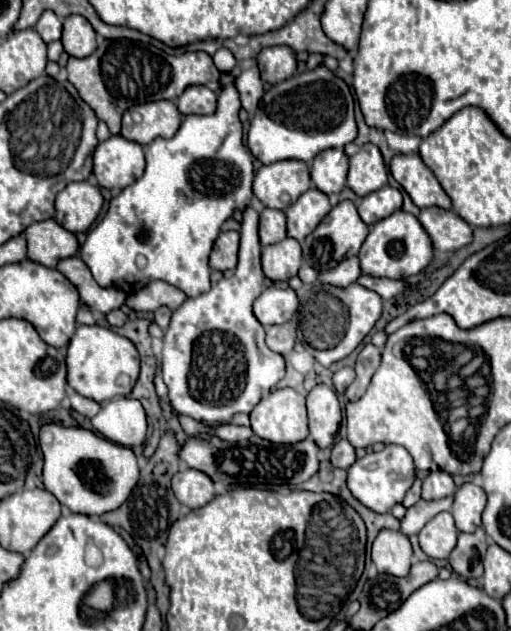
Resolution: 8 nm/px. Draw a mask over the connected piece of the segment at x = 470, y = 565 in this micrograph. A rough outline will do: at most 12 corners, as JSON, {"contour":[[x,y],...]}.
{"contour":[[483,527],[459,533],[449,563],[457,577],[483,575],[487,535]]}

